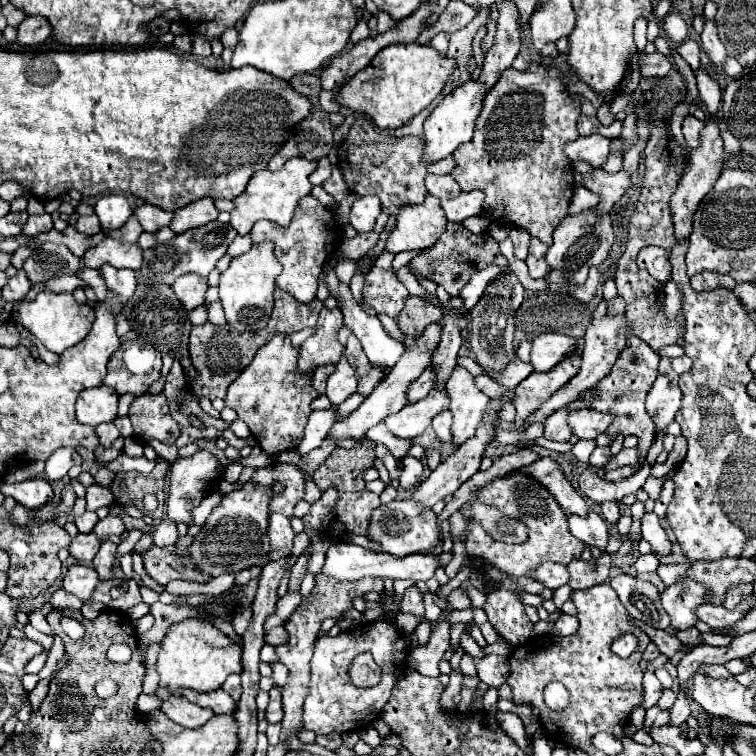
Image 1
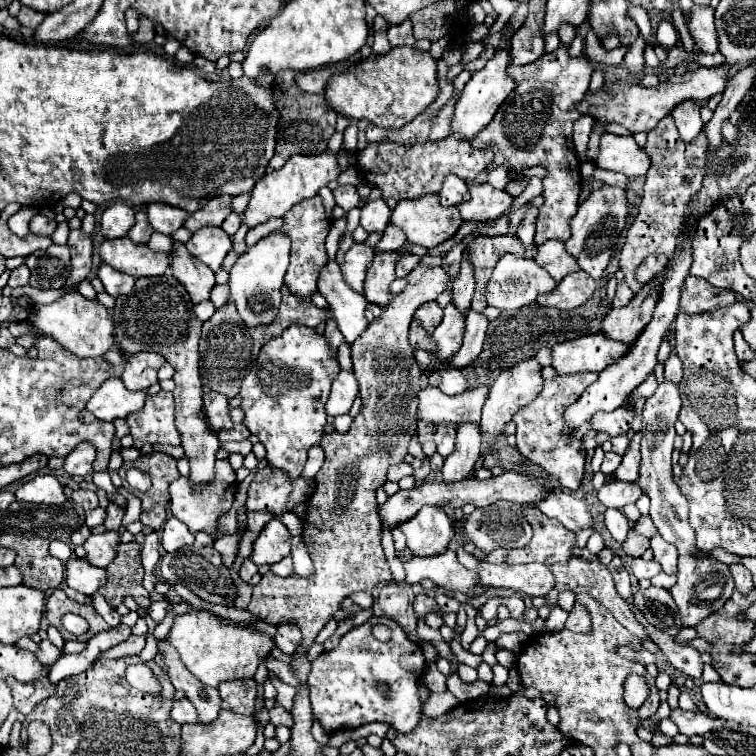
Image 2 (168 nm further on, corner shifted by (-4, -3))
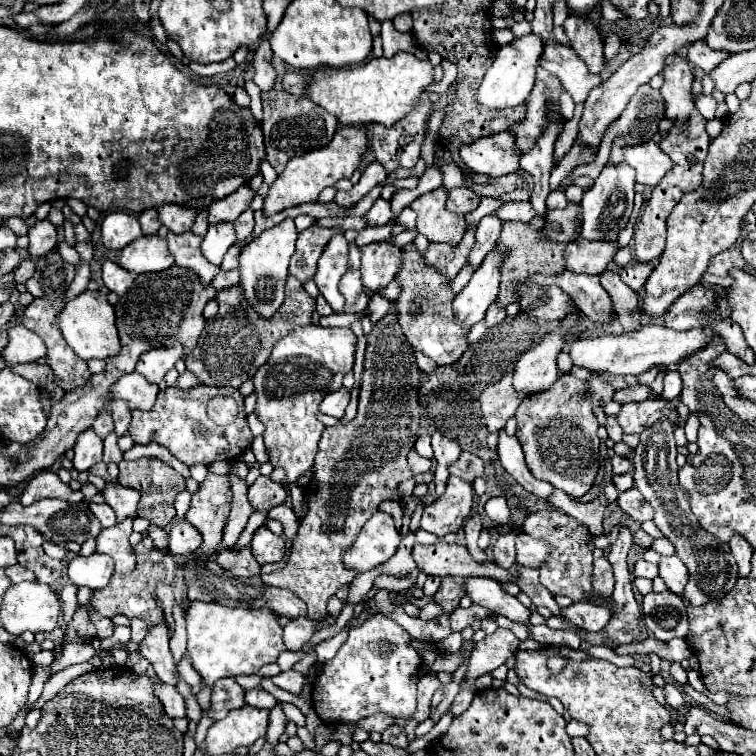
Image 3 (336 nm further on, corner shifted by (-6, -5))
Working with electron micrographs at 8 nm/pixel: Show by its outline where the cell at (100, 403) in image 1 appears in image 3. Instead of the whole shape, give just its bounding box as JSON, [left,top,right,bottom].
[112,373,158,411]

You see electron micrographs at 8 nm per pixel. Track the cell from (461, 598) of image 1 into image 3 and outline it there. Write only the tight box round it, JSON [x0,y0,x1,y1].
[412,541,516,581]

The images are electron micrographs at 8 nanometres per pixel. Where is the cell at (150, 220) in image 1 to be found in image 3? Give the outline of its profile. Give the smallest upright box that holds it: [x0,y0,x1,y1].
[158,205,196,233]

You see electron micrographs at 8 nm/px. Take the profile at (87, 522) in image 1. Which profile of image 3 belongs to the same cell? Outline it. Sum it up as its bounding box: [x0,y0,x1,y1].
[90,503,116,527]

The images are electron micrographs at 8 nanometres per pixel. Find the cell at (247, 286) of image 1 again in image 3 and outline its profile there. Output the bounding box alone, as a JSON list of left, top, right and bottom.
[240,217,298,317]

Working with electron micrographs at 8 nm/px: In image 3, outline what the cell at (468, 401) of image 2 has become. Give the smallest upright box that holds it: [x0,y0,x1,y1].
[478,372,526,431]

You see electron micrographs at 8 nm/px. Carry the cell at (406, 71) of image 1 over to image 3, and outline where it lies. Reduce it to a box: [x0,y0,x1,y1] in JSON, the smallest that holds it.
[306,53,432,125]

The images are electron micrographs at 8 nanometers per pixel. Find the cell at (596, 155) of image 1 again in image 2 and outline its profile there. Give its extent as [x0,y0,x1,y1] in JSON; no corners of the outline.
[594,133,650,177]

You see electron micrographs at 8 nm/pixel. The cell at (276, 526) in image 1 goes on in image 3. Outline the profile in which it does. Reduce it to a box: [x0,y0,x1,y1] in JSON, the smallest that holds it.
[250,527,284,565]

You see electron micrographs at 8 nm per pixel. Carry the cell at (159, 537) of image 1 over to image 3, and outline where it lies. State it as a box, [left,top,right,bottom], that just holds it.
[168,519,202,555]

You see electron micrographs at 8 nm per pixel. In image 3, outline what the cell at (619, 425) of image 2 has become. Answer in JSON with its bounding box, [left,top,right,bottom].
[616,399,680,433]

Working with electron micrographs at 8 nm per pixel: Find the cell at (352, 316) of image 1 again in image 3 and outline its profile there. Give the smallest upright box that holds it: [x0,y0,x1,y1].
[314,235,348,313]

